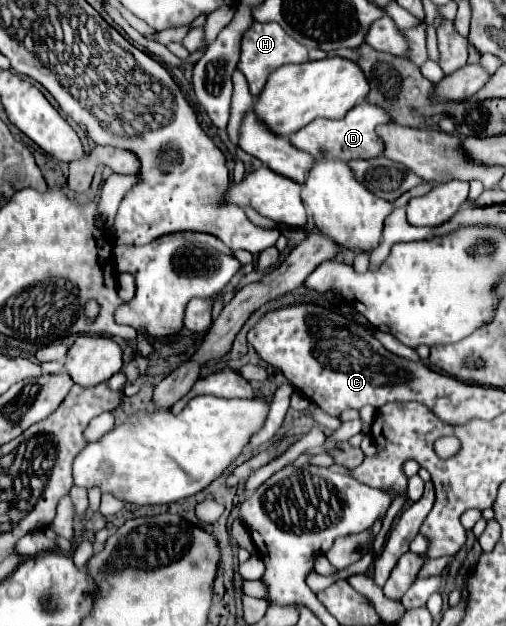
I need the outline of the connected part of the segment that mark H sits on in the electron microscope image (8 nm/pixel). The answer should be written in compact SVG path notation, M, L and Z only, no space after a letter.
M254 22L247 33L243 35L241 41L241 59L237 69L247 77L249 81L249 89L251 95L257 97L261 93L261 89L265 87L269 75L279 69L281 65L289 65L289 63L305 63L309 61L307 57L307 47L303 47L301 43L297 43L295 39L291 39L277 23L259 23Z

